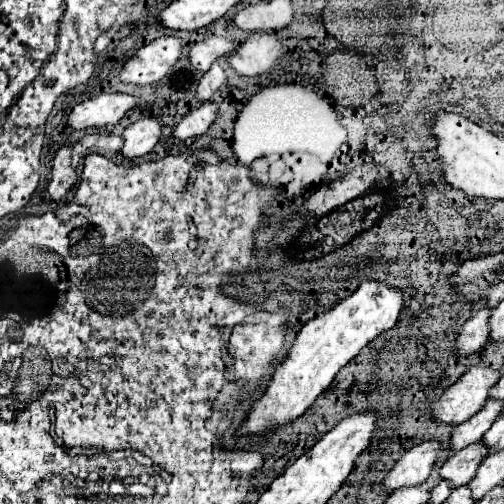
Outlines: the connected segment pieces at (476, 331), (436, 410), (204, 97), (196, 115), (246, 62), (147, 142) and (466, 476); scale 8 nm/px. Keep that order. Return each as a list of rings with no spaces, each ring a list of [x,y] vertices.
[[[477,304],[471,310],[471,318],[459,328],[455,338],[457,354],[471,356],[481,350],[489,338],[489,308],[485,304]]]
[[[471,368],[455,384],[451,384],[439,400],[433,402],[433,420],[437,424],[461,424],[483,408],[489,388],[499,380],[499,372],[491,368]]]
[[[215,62],[199,80],[199,86],[197,86],[197,100],[199,102],[207,102],[217,90],[219,86],[223,86],[227,82],[227,76],[225,76],[225,70]]]
[[[201,104],[197,110],[189,112],[187,116],[181,118],[181,122],[177,122],[173,126],[173,136],[177,140],[187,140],[193,136],[201,136],[207,132],[207,128],[213,124],[217,116],[217,104]]]
[[[251,34],[227,56],[227,64],[241,76],[257,76],[273,70],[281,54],[283,48],[275,34]]]
[[[143,118],[143,120],[137,120],[135,124],[127,126],[123,130],[121,138],[123,138],[123,148],[121,148],[123,158],[133,160],[133,158],[145,156],[153,150],[153,146],[161,138],[161,126],[151,118]]]
[[[471,444],[459,452],[455,452],[439,470],[439,476],[449,482],[451,488],[459,488],[463,484],[469,484],[469,480],[475,476],[481,460],[489,454],[489,450],[483,444]]]

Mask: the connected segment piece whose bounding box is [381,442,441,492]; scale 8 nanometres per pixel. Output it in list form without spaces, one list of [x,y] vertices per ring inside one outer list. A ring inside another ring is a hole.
[[[423,442],[411,450],[407,450],[393,470],[381,482],[383,492],[393,492],[403,486],[417,486],[423,484],[433,468],[433,462],[439,454],[439,442]]]

